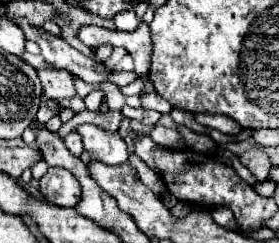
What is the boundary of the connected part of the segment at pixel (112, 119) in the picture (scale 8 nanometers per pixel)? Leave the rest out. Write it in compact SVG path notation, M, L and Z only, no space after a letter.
M84 110L76 113L72 120L62 124L58 131L59 136L64 139L70 132L75 131L77 126L85 123L94 124L100 128L117 132L123 115L120 111L108 111L103 113L101 111Z

